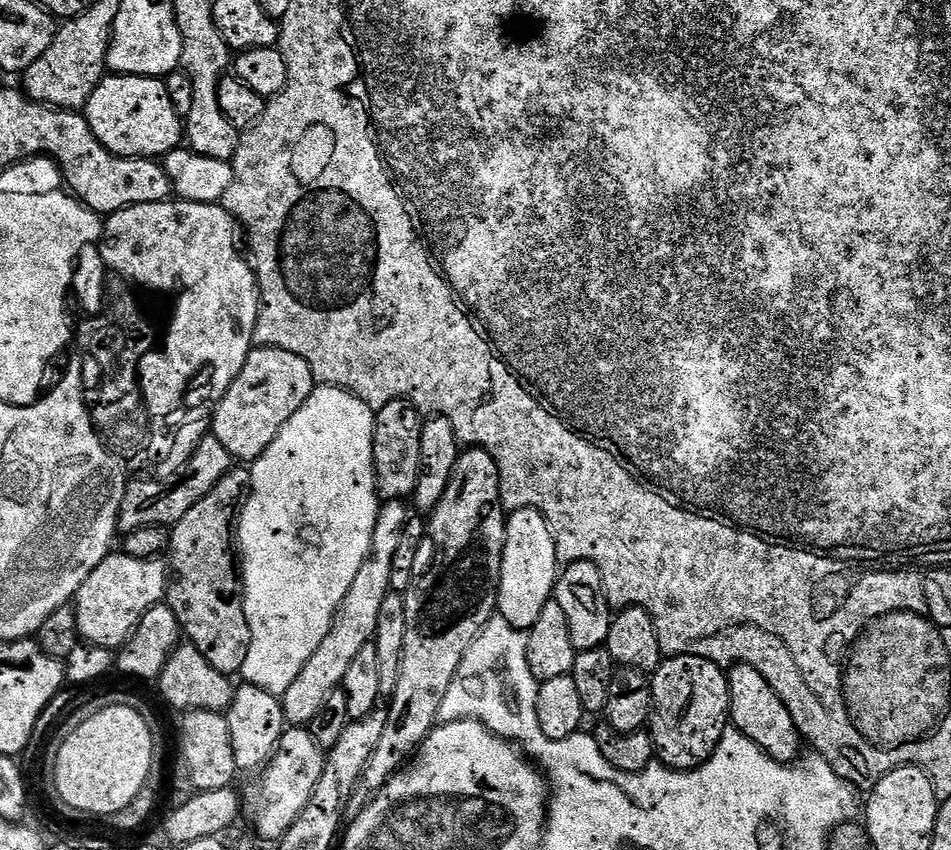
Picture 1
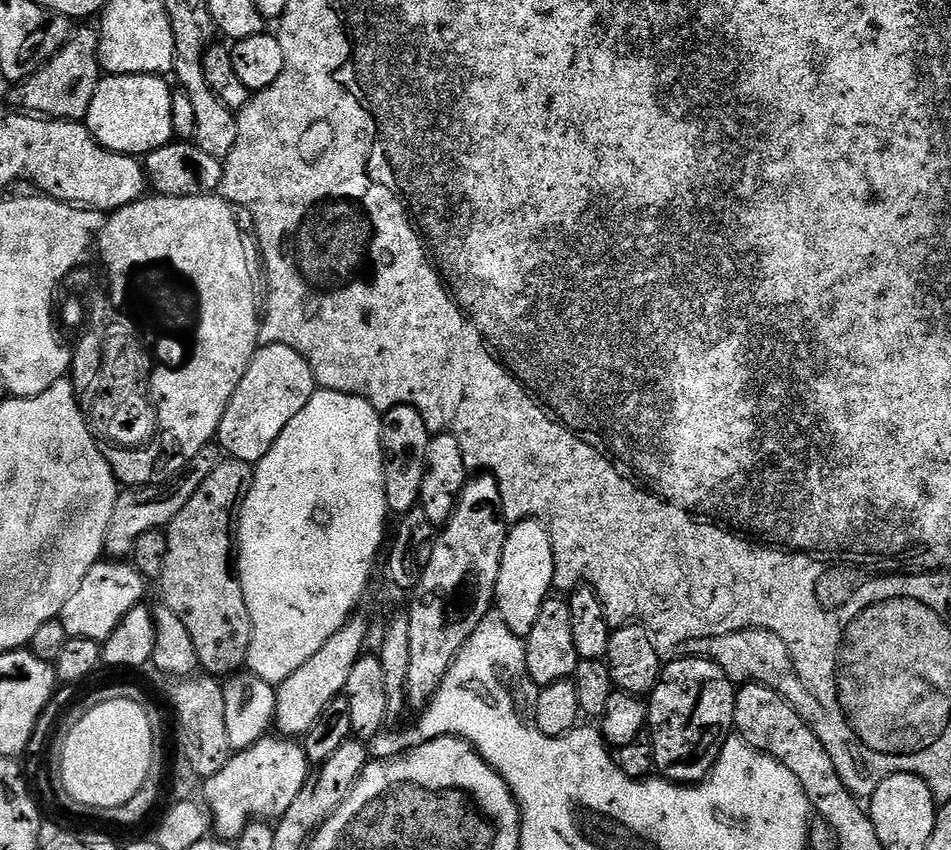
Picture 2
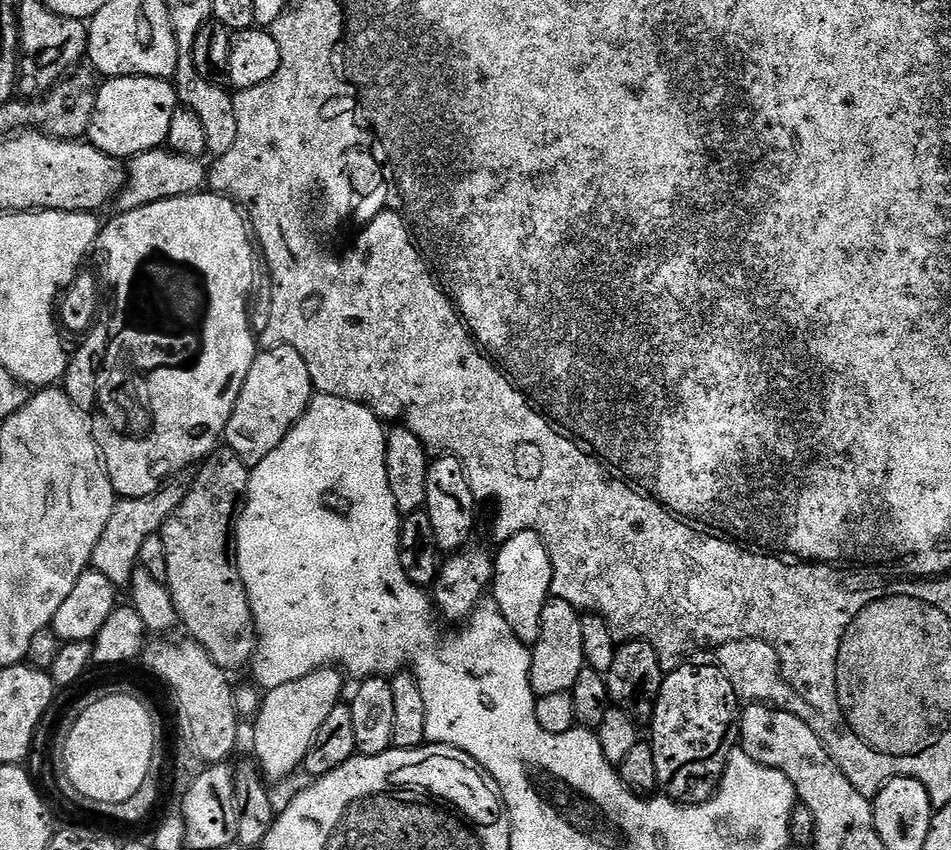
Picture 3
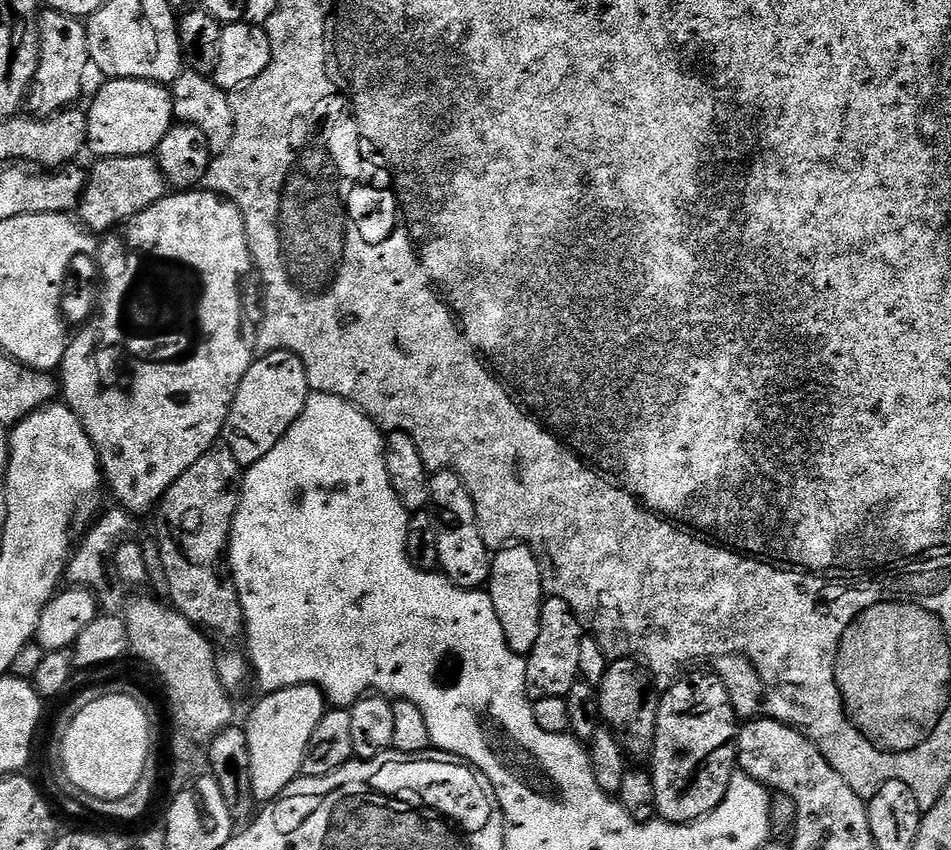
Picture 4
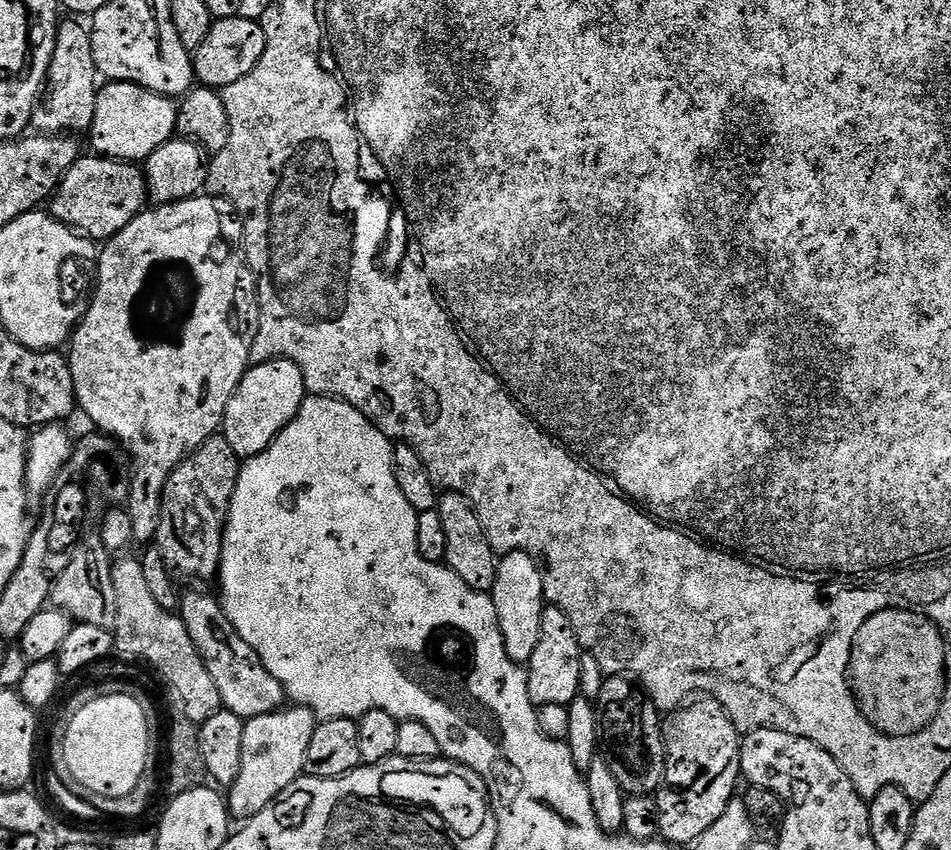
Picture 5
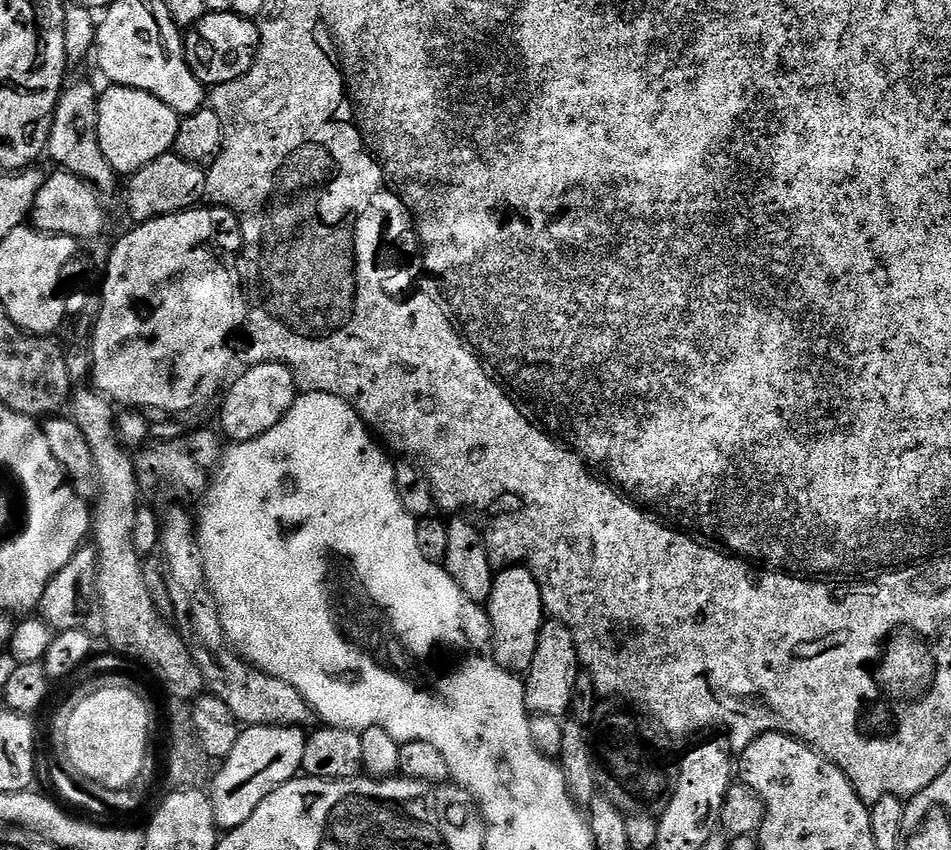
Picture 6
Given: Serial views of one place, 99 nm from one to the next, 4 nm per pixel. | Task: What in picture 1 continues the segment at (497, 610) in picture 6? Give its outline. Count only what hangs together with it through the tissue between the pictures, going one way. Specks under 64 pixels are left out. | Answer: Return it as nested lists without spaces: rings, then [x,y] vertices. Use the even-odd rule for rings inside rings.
[[[523,508],[511,513],[507,517],[504,530],[504,557],[500,571],[500,589],[496,595],[499,619],[510,622],[510,626],[521,630],[532,628],[534,622],[538,622],[538,614],[542,614],[542,606],[546,606],[546,602],[553,599],[557,579],[556,547],[554,546],[554,538],[550,534],[550,526],[544,515],[533,508]]]

